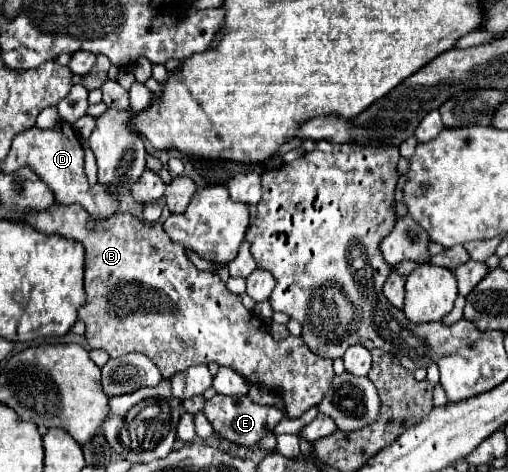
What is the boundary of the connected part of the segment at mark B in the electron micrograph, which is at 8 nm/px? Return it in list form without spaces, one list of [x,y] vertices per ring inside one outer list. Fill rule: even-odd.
[[[57,205],[49,211],[27,215],[25,221],[41,233],[57,233],[61,237],[75,239],[85,247],[87,303],[79,309],[79,319],[87,325],[87,343],[93,349],[103,349],[109,357],[123,357],[133,351],[143,353],[159,367],[163,379],[171,379],[173,375],[199,363],[207,365],[215,361],[219,365],[229,365],[247,381],[279,391],[285,399],[287,417],[301,417],[331,389],[335,375],[331,359],[315,355],[301,337],[289,335],[283,341],[275,341],[265,323],[253,311],[243,307],[241,297],[231,293],[217,273],[197,271],[197,267],[183,253],[183,247],[179,247],[179,243],[171,243],[161,223],[139,221],[139,217],[123,213],[101,221],[95,229],[87,229],[89,215],[77,205]]]

